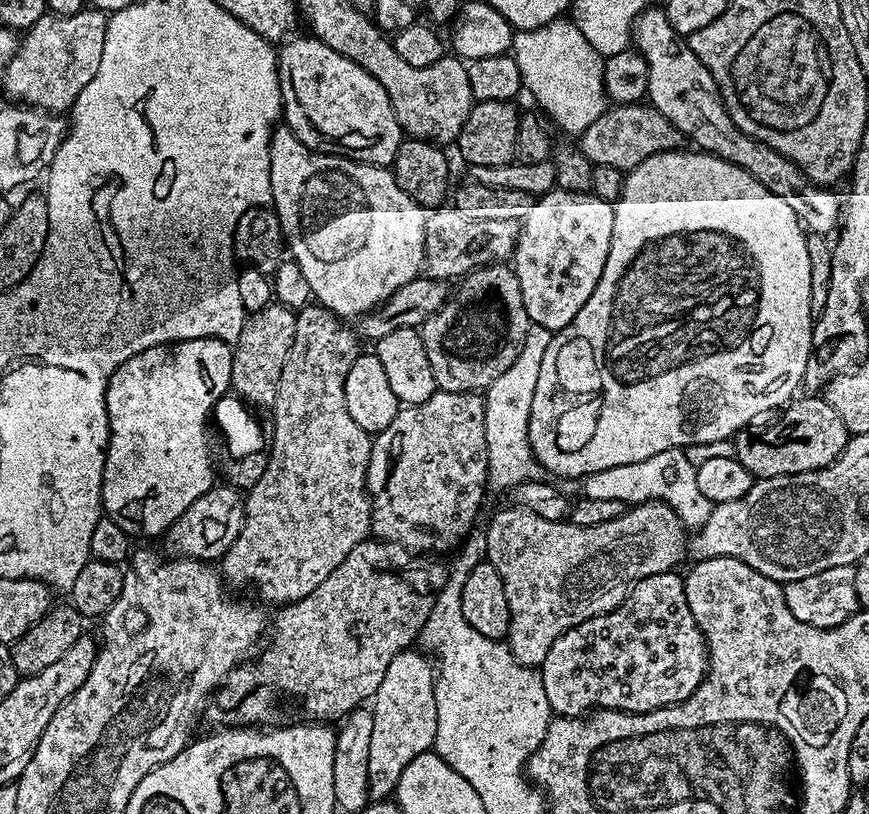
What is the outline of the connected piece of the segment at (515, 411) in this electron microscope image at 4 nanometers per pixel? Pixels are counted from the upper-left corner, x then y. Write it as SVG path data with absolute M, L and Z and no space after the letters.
M531 323L526 332L523 348L510 369L496 378L484 394L486 440L488 444L488 487L494 492L510 492L526 481L544 480L546 473L532 454L529 444L531 403L542 366L543 355L553 338L545 327Z

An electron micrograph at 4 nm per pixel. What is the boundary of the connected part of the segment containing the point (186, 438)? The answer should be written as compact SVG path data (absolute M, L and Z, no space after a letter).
M194 338L193 340L177 340L170 344L159 344L153 348L142 350L142 354L134 354L134 358L126 358L118 370L108 379L106 386L106 414L108 415L108 453L102 474L100 487L100 503L107 519L118 522L129 537L136 538L139 532L149 532L152 536L163 537L169 526L184 513L202 494L214 487L212 480L212 460L208 457L208 440L204 437L204 427L209 426L215 404L230 388L232 383L232 348L214 338Z

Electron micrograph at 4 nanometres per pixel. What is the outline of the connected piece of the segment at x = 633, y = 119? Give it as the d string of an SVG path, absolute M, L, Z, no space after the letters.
M647 103L617 104L609 107L598 118L598 122L590 122L584 132L579 133L578 147L580 153L593 166L614 166L621 170L636 168L646 158L656 152L671 152L677 147L677 137L671 122L657 108Z

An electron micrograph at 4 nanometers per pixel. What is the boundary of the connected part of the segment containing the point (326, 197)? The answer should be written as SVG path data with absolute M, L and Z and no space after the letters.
M280 126L273 131L270 142L270 190L271 207L284 231L291 259L302 270L302 278L310 282L315 303L330 309L335 316L359 318L421 275L426 212L397 186L387 167L311 152L287 126Z

